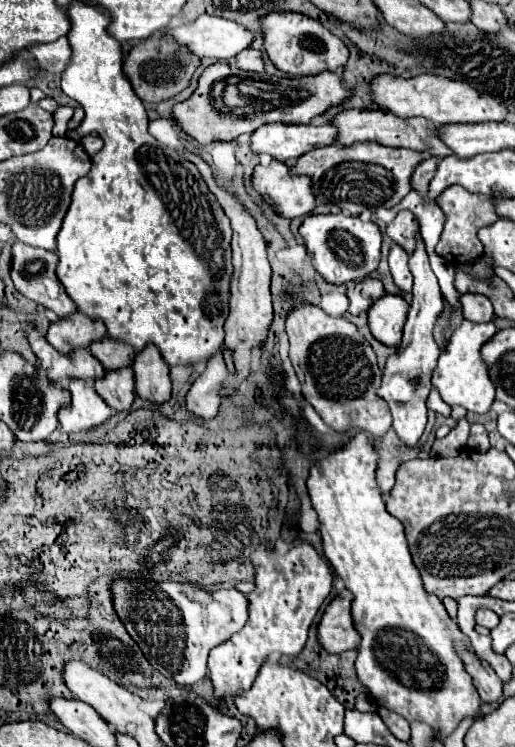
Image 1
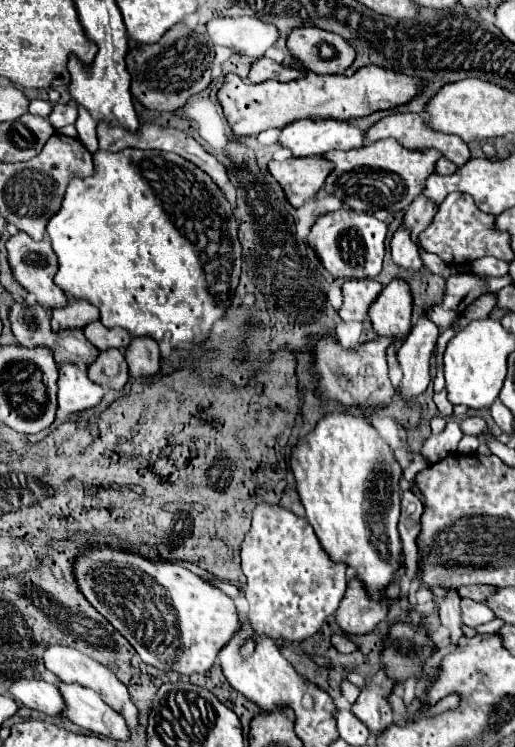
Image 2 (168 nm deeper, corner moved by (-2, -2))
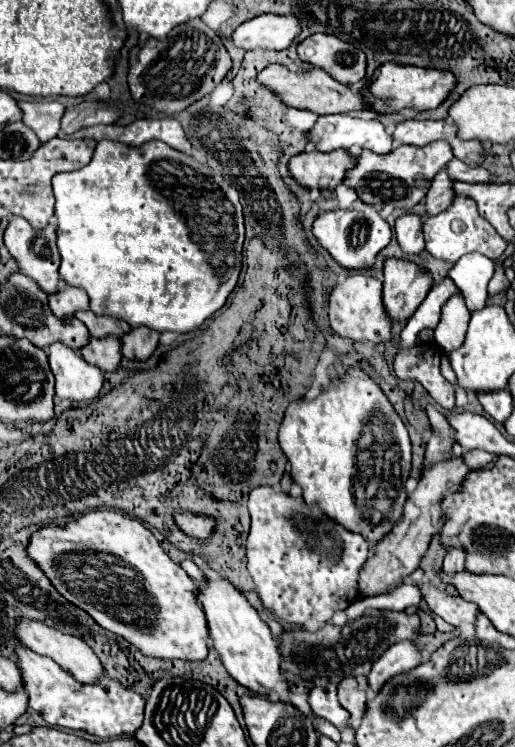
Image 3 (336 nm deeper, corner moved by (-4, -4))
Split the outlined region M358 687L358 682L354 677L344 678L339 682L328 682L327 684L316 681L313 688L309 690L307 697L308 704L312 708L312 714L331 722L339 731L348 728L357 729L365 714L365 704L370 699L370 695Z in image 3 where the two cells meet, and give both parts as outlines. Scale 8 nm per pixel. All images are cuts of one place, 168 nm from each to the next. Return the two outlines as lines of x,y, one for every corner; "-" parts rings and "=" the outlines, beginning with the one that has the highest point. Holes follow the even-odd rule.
354,677
344,678
337,686
337,696
341,707
349,712
348,727
357,729
361,723
361,718
365,714
365,704
370,699
366,691
358,688
358,682
=
316,681
307,697
308,704
312,708
312,714
331,722
336,728
348,729
349,712
341,707
337,696
338,681
328,682

